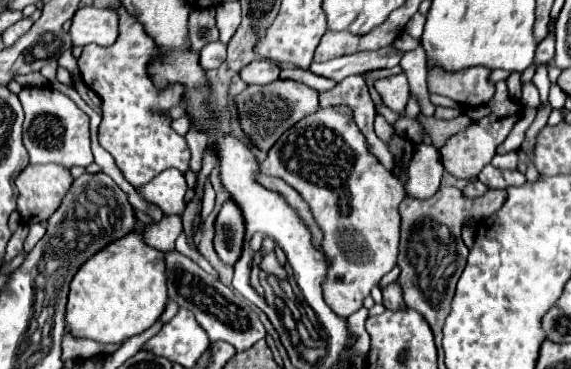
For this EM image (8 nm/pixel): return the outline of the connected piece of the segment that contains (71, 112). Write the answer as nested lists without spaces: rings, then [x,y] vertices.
[[[24,87],[18,93],[24,111],[24,147],[30,153],[30,163],[58,163],[64,167],[87,167],[92,163],[90,151],[90,119],[76,103],[52,87]]]

